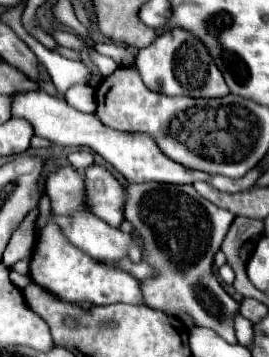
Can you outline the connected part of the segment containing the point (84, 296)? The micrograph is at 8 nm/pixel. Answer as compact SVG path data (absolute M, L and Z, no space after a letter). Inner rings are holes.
M47 222L39 230L39 236L31 254L29 276L39 286L55 294L57 298L75 302L75 304L95 304L95 306L107 306L115 302L141 304L141 306L145 304L141 294L141 282L135 276L111 264L97 262L77 246L71 246L71 242L63 238L63 232L59 230L59 226L55 226L55 222Z

